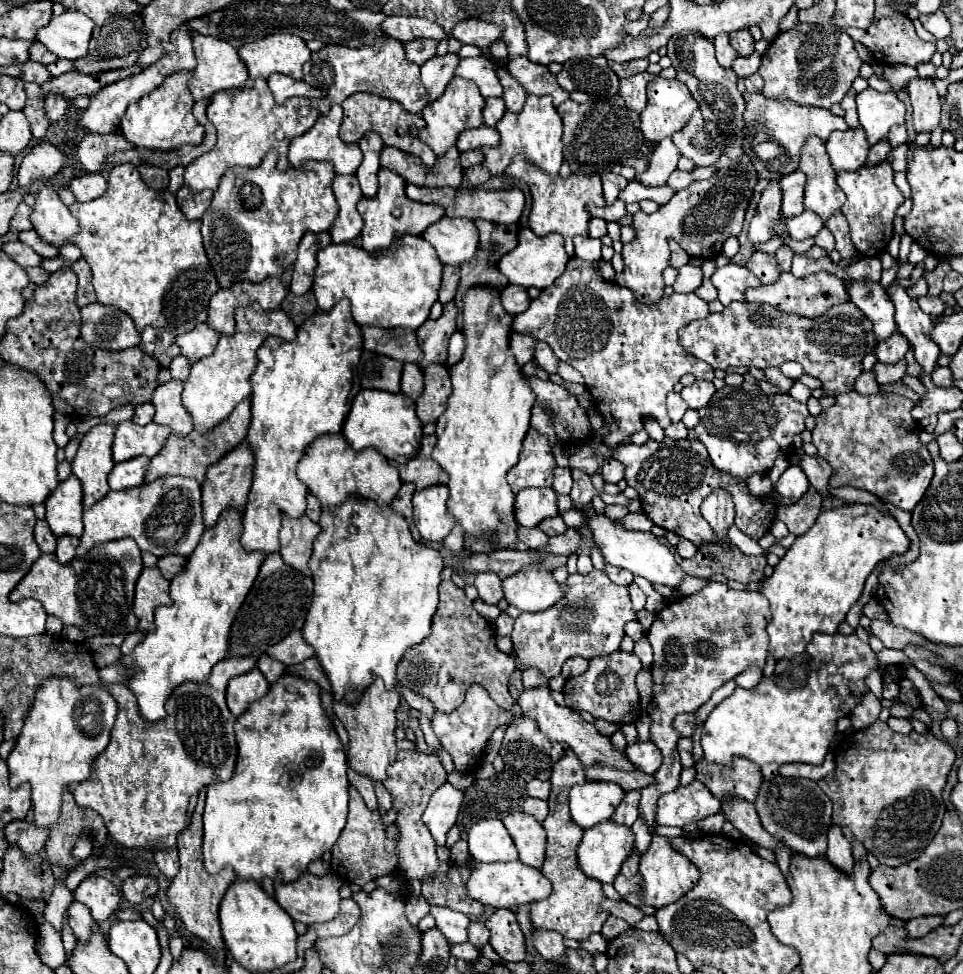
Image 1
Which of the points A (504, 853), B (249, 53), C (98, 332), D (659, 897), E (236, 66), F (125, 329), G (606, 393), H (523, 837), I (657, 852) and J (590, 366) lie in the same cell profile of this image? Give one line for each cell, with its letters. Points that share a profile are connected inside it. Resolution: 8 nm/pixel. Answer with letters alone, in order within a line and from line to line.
A
B
C F
D I
E
G J
H

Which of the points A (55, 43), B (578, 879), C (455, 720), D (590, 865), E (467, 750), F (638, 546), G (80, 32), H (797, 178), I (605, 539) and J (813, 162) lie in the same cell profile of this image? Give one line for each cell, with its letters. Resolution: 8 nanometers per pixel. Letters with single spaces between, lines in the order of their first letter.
A G
B
C E
D
F I
H
J

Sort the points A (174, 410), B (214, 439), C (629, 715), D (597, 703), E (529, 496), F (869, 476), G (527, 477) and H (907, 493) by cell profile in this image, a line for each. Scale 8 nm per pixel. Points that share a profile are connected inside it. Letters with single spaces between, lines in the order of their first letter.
A
B
C D
E
F H
G

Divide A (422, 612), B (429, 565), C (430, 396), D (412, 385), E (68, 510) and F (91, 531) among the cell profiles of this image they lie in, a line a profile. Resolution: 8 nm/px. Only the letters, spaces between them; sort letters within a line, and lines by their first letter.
A B
C
D
E
F

